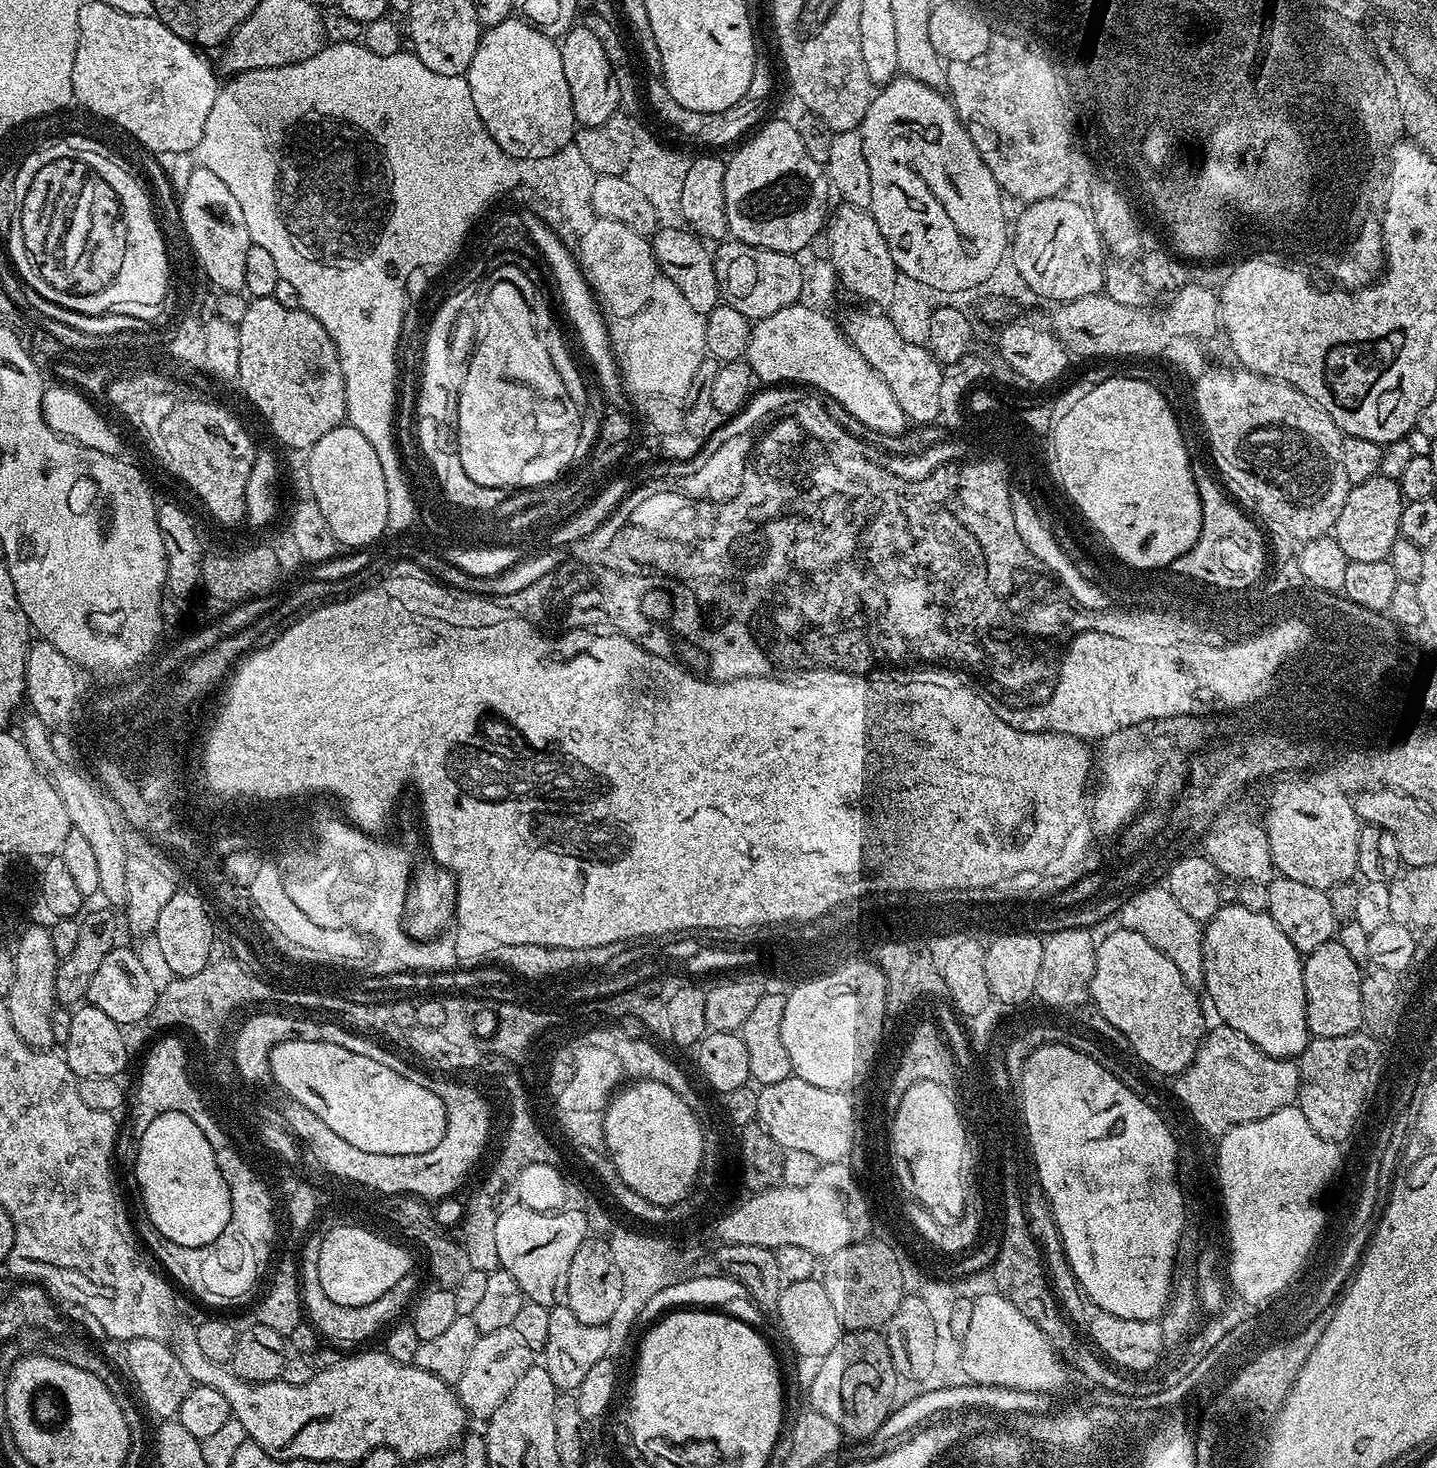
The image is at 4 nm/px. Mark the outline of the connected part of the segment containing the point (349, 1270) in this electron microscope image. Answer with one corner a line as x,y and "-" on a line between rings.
338,1224
319,1237
318,1277
330,1302
339,1306
366,1306
386,1290
398,1286
413,1271
412,1256
400,1244
379,1236
379,1231
358,1225

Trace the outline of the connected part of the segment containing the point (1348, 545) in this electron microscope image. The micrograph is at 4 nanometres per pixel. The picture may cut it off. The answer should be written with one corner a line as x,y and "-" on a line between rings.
1385,476
1366,478
1366,482
1353,484
1348,489
1346,503
1334,529
1334,539
1342,546
1342,554
1354,562
1378,562
1388,559
1390,546
1401,539
1400,519
1406,501
1397,481

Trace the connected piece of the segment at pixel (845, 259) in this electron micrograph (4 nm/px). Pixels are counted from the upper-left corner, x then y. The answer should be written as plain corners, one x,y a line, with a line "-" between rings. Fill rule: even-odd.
841,203
839,207
833,207
826,220
826,231
830,238
830,263
836,270
836,279
860,299
857,301
868,306
887,306
894,298
894,282
898,269
894,258
890,258
886,238
882,238
882,230
878,230
878,222
874,222
868,208
855,208
846,203

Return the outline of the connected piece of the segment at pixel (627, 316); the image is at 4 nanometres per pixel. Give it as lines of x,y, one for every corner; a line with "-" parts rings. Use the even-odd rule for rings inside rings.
601,220
592,226
584,239
584,276
598,298
600,311
608,326
609,342
623,383
648,396
687,397
690,382
701,375
700,363
706,360
704,316
686,302
682,290
665,274
652,254
652,245
630,226
613,220

